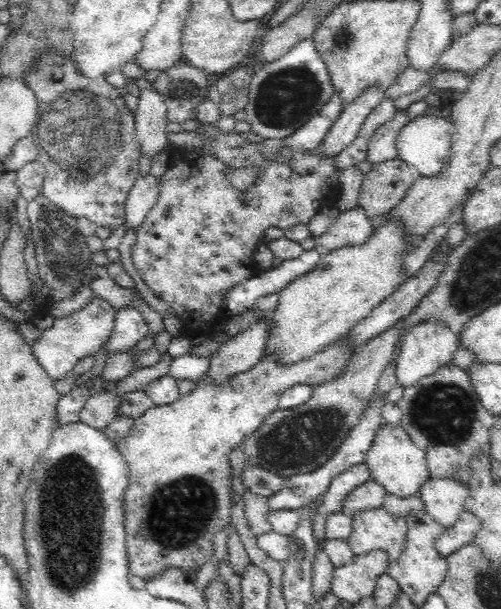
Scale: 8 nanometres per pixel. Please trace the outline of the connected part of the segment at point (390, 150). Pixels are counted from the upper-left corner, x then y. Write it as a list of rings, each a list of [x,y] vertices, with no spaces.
[[[399,111],[389,121],[380,125],[367,142],[367,161],[374,166],[379,162],[397,158],[395,141],[398,133],[409,121],[411,119],[407,116],[407,112]]]

